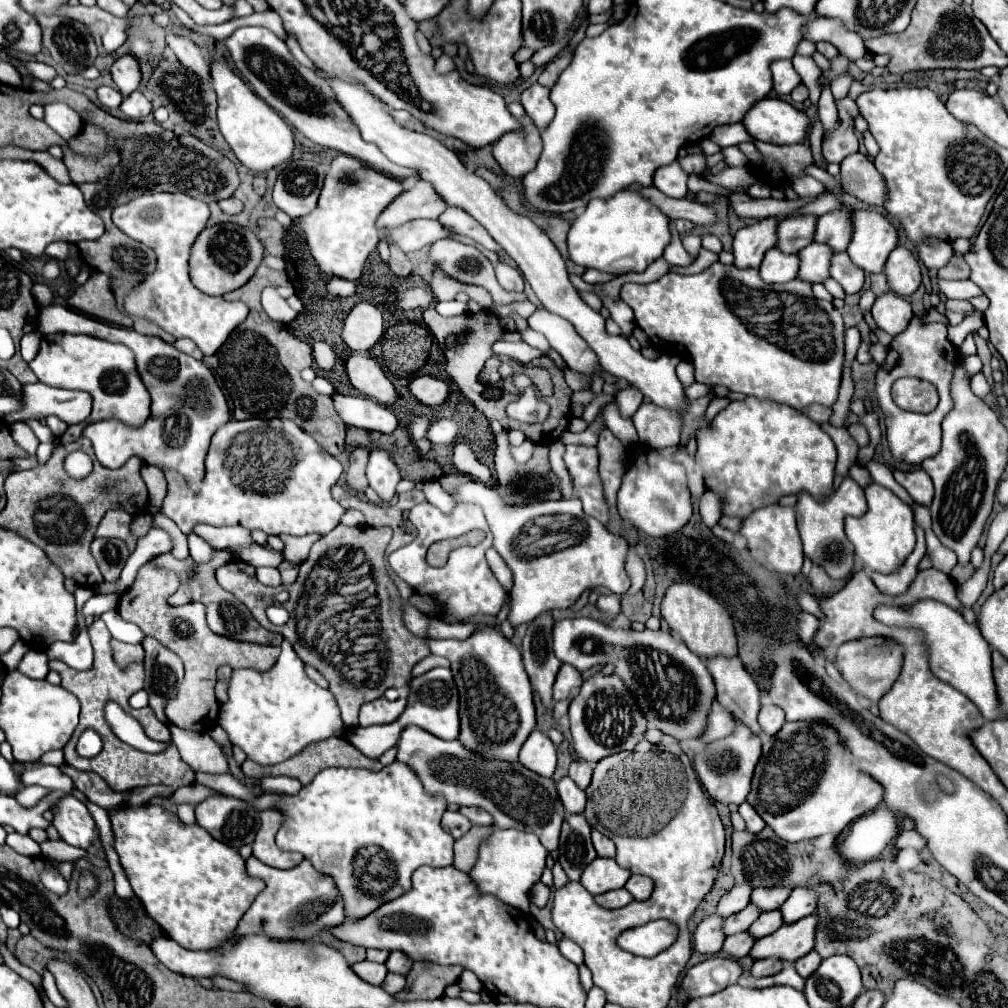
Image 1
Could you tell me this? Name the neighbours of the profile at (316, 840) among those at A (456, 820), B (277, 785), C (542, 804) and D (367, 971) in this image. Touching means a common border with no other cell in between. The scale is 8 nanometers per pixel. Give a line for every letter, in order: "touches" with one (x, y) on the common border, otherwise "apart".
A: touches (444, 828)
B: touches (291, 794)
C: touches (421, 781)
D: apart

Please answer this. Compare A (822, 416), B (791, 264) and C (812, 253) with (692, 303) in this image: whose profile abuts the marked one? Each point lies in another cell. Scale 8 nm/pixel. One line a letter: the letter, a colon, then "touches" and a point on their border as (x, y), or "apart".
A: touches (817, 404)
B: touches (774, 283)
C: touches (804, 280)

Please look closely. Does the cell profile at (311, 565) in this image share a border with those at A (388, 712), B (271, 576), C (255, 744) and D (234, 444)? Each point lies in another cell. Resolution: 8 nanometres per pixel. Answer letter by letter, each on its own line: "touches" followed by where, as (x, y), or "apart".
A: touches (365, 703)
B: touches (263, 583)
C: touches (338, 707)
D: touches (330, 530)

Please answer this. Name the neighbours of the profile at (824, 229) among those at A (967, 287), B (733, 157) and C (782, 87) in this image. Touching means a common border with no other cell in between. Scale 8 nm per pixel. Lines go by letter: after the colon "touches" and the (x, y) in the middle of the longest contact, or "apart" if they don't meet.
A: apart
B: apart
C: apart

